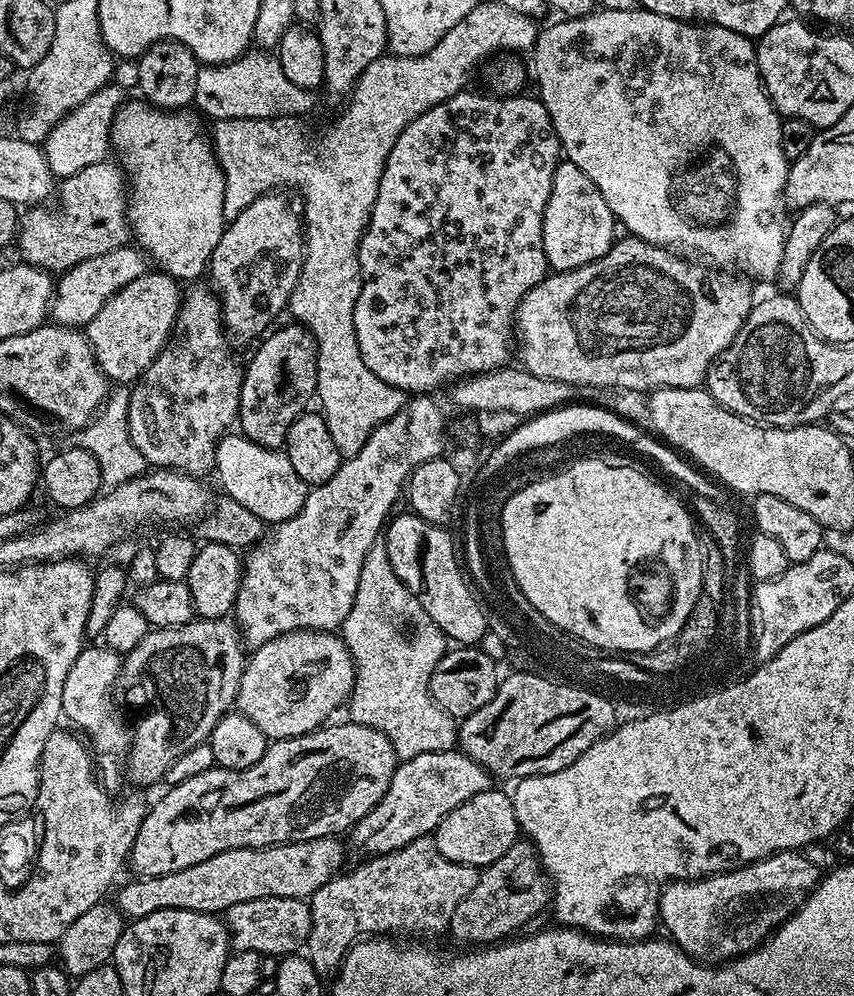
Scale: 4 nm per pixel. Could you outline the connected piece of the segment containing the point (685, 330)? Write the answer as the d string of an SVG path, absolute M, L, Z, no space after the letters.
M625 235L624 240L617 239L602 258L590 262L586 266L578 266L569 272L552 272L545 276L522 302L516 311L516 330L518 333L518 360L530 374L538 378L554 378L556 382L575 384L577 389L584 388L625 388L628 392L644 392L658 388L699 388L707 381L708 370L716 363L719 356L734 342L738 330L752 313L754 295L752 288L744 280L736 276L727 276L727 271L713 270L711 267L700 269L698 265L691 264L683 255L669 250L659 244L651 244L639 240L636 236Z

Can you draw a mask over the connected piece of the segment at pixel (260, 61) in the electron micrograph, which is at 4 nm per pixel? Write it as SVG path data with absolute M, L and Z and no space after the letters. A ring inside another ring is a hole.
M252 48L228 64L205 65L195 79L193 105L211 121L246 117L248 120L272 116L301 117L318 102L313 89L294 86L282 71L277 55L261 48Z

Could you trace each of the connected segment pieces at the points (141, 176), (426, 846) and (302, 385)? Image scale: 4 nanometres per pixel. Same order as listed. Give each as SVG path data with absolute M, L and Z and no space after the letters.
M135 98L124 102L116 111L116 115L112 120L110 148L114 153L115 159L118 161L119 167L122 169L123 175L126 177L127 183L130 185L130 191L126 196L126 215L128 217L128 227L130 229L131 239L134 241L135 247L144 253L149 261L152 260L159 271L164 272L168 276L175 276L177 281L192 280L188 282L196 282L200 275L205 275L206 269L209 267L212 255L214 254L214 246L218 246L218 242L222 238L226 223L223 216L223 190L224 190L224 171L218 163L216 153L207 139L200 137L200 124L191 116L188 110L165 110L163 108L155 108L143 99Z
M431 835L418 838L393 852L382 852L368 859L372 860L349 872L341 871L318 886L310 898L308 909L312 925L306 955L322 978L331 977L344 961L348 949L369 934L428 938L424 936L436 936L440 931L443 933L458 902L462 902L462 898L474 890L480 877L480 872L474 866L442 858Z
M299 322L279 328L269 331L255 345L256 353L243 369L238 413L239 435L263 448L277 450L283 449L288 427L304 415L308 396L310 400L316 391L316 339Z

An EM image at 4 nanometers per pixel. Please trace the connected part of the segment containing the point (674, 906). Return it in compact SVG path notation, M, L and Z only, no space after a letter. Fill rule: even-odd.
M803 851L776 852L765 860L755 860L741 868L728 872L716 872L713 876L702 876L699 880L677 880L660 893L660 915L662 928L673 944L676 944L692 959L709 966L719 966L735 957L755 952L793 912L803 906L808 894L820 882L821 869L804 857Z

